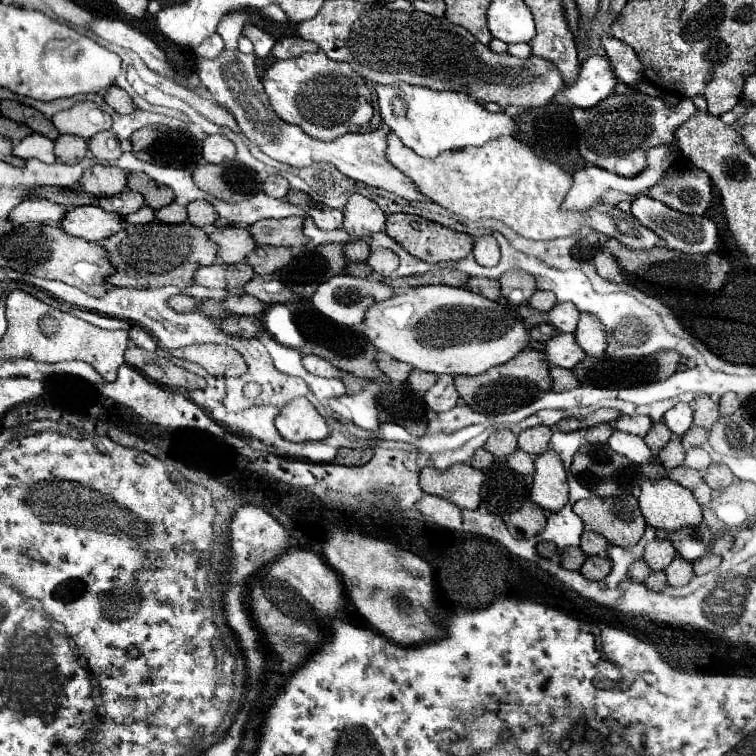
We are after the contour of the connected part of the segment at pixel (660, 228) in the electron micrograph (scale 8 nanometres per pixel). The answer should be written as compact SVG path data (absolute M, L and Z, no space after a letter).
M637 196L631 204L631 214L649 230L653 230L657 236L661 236L667 242L667 248L681 250L681 252L693 252L693 254L709 254L711 248L717 242L717 226L705 218L705 216L691 216L681 214L669 206L665 206L659 200L651 200L649 196Z

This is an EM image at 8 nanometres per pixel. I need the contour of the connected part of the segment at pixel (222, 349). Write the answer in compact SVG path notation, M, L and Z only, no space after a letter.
M195 344L189 348L169 350L171 356L185 358L189 362L197 362L203 366L211 376L223 378L223 376L243 376L247 372L245 358L233 350L231 346L221 344Z

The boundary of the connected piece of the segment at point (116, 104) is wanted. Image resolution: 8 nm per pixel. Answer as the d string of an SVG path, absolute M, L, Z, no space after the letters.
M109 86L107 90L105 90L105 102L115 110L115 112L119 112L119 114L129 114L129 112L133 112L133 108L135 108L135 104L133 104L133 100L131 100L131 96L123 90L123 88L119 88L119 86Z

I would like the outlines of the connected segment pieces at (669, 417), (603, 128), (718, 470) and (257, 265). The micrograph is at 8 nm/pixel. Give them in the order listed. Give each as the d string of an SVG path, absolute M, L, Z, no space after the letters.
M677 404L663 416L663 420L673 434L683 436L689 430L689 426L693 424L693 410L689 404Z
M629 92L629 94L611 94L609 98L605 98L601 104L593 106L593 108L573 108L573 120L579 132L579 154L599 166L605 168L609 172L617 172L619 176L637 176L637 172L641 172L641 168L645 168L645 152L649 152L649 148L655 148L657 144L673 144L673 148L677 148L677 138L675 132L681 126L681 122L685 122L689 116L695 114L695 104L685 98L681 100L677 106L667 106L663 98L655 98L643 92Z
M711 464L711 466L705 470L703 480L705 480L711 488L721 490L721 488L725 488L725 486L729 486L729 484L733 482L733 474L731 474L731 470L729 470L727 466L723 466L723 464Z
M257 246L249 256L247 264L257 270L257 274L273 274L281 270L293 260L291 248L277 248L277 246Z

